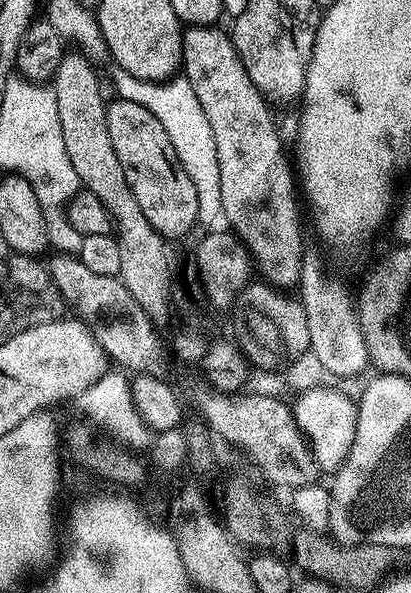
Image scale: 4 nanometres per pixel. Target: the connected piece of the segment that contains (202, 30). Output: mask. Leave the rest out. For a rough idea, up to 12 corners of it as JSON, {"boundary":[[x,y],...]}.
{"boundary":[[184,28],[223,221],[260,278],[298,286],[297,177],[230,32]]}

